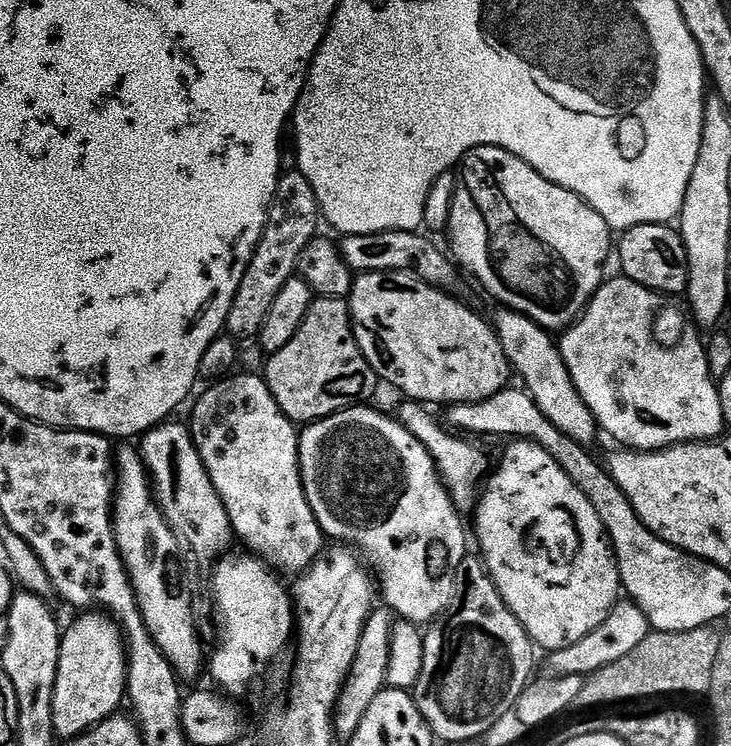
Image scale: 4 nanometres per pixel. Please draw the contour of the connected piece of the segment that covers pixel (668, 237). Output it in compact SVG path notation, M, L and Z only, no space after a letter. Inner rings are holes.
M639 224L633 228L623 229L618 236L618 252L620 248L620 268L625 277L652 292L661 293L669 298L676 298L688 291L688 263L686 262L686 246L682 242L679 231L667 224Z

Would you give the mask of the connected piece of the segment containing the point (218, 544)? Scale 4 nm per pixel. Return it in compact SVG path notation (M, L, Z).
M165 422L143 433L138 451L148 468L156 505L174 535L185 545L193 544L202 559L215 561L225 551L223 548L234 540L230 514L226 514L226 506L218 490L214 490L214 482L210 482L191 427L187 423L172 423Z

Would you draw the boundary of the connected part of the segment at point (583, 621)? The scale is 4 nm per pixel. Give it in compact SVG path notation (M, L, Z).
M513 439L509 444L509 448L504 452L504 457L500 460L500 465L497 468L495 465L491 469L490 475L487 477L478 497L474 519L476 519L476 540L480 543L481 553L479 552L479 555L484 561L488 575L492 577L492 581L496 584L498 594L506 602L506 606L512 611L514 618L518 618L518 622L526 630L526 634L531 638L533 645L540 650L557 652L576 644L582 638L586 638L586 634L590 634L598 626L602 626L602 622L608 617L610 610L622 596L618 566L615 562L615 554L612 552L612 547L608 541L608 534L604 532L597 511L594 510L589 499L582 494L578 486L567 477L562 467L554 462L554 458L550 454L546 454L546 450L532 440Z

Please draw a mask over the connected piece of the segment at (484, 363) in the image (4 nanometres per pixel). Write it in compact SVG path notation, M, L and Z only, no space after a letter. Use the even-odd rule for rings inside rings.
M361 272L353 279L352 292L346 297L348 308L352 311L352 333L356 336L358 346L370 362L370 366L376 371L377 377L388 384L393 384L400 392L405 392L407 399L412 402L419 402L425 406L432 404L444 404L451 406L453 404L476 404L481 403L484 399L490 399L492 395L498 394L504 388L509 387L510 369L508 359L502 350L502 346L496 337L495 327L488 324L476 312L471 312L466 305L460 300L455 300L452 294L449 294L443 288L436 288L433 284L428 284L424 280L417 278L413 272Z

